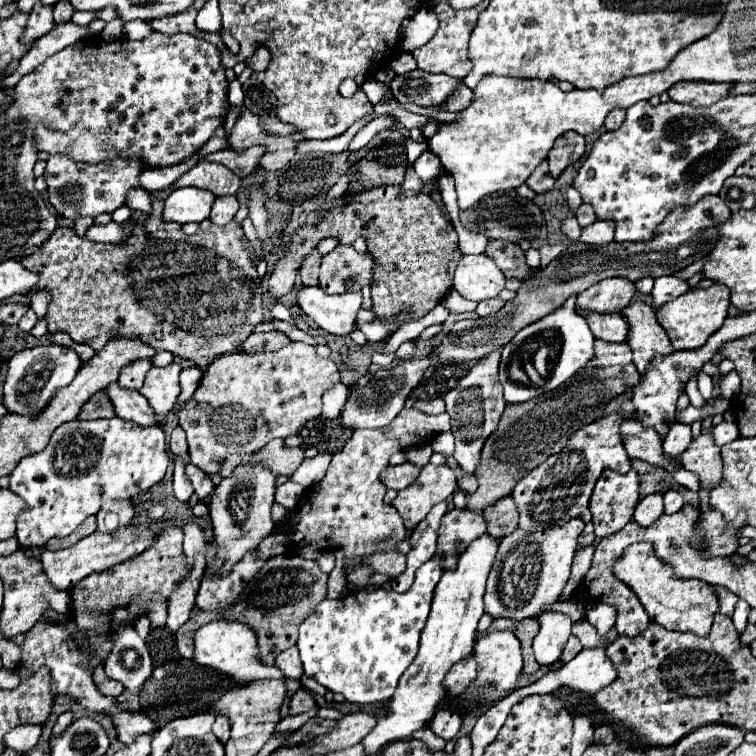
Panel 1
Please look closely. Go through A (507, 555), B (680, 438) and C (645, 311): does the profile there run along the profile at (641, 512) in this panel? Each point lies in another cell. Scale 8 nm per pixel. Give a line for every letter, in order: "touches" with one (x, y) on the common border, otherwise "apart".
A: apart
B: apart
C: apart

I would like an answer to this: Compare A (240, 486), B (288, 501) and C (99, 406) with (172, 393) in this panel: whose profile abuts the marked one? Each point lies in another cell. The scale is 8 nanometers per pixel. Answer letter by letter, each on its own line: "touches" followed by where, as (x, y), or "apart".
A: apart
B: apart
C: apart

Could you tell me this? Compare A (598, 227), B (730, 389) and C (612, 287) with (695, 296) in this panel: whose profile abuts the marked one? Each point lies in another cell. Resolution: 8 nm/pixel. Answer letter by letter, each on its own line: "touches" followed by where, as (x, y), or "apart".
A: apart
B: apart
C: apart

